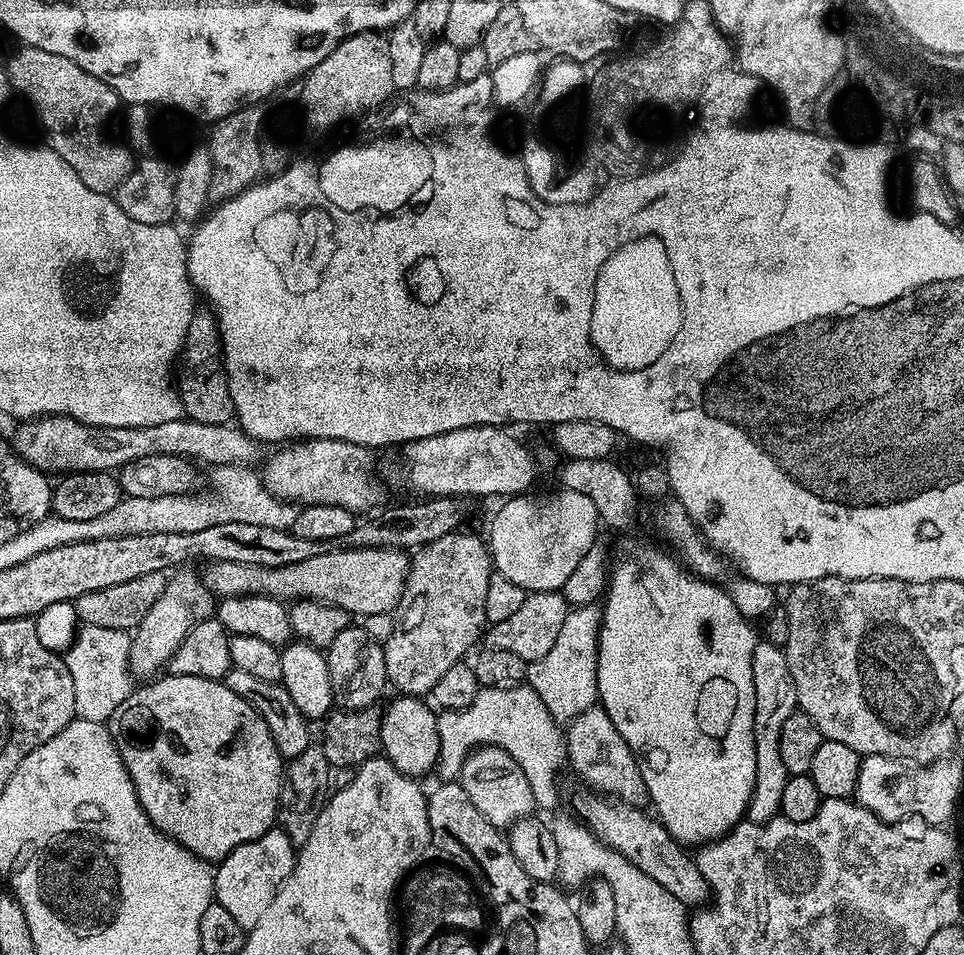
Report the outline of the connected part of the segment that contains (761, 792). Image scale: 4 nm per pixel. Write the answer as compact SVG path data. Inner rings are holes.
M761 639L754 646L754 658L752 659L752 669L754 670L754 718L752 719L752 741L756 749L754 750L754 790L748 803L746 819L755 824L765 824L780 816L780 807L782 806L782 790L786 790L788 781L788 771L786 765L782 762L782 726L790 714L797 711L796 702L796 682L790 674L788 664L789 653L781 645L772 644L770 641Z

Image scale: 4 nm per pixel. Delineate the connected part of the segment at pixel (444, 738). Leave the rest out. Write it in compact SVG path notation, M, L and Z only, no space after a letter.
M529 684L481 687L470 706L456 712L441 711L436 725L440 739L440 758L436 761L434 772L440 775L441 781L452 782L459 777L464 760L473 748L501 748L522 768L536 802L535 807L552 810L557 806L558 788L554 782L556 770L566 760L566 742L559 723L553 719L542 698Z

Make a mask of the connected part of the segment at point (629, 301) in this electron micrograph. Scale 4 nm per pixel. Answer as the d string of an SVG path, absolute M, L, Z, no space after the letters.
M645 236L642 240L631 240L623 244L619 250L600 268L594 290L594 302L590 306L588 334L592 347L602 357L604 363L618 372L642 370L654 362L674 342L674 334L678 334L684 322L684 305L680 302L675 270L666 254L666 246L656 236Z

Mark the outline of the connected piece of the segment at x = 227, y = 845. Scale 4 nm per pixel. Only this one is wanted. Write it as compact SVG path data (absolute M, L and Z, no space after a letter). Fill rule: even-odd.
M164 674L145 684L148 684L145 688L137 687L132 691L126 698L126 702L122 702L122 706L118 706L118 710L114 710L114 714L106 723L108 733L111 734L118 754L134 782L134 790L138 794L140 805L144 807L144 812L150 818L153 826L158 831L165 832L172 840L179 842L183 848L190 850L195 856L209 862L219 862L229 856L238 846L242 846L246 842L254 842L254 838L262 838L262 834L269 832L277 823L280 810L280 791L284 788L286 771L286 761L280 755L278 746L274 746L274 738L264 719L254 710L254 706L250 706L245 700L238 698L238 694L234 694L234 690L230 690L218 680Z

